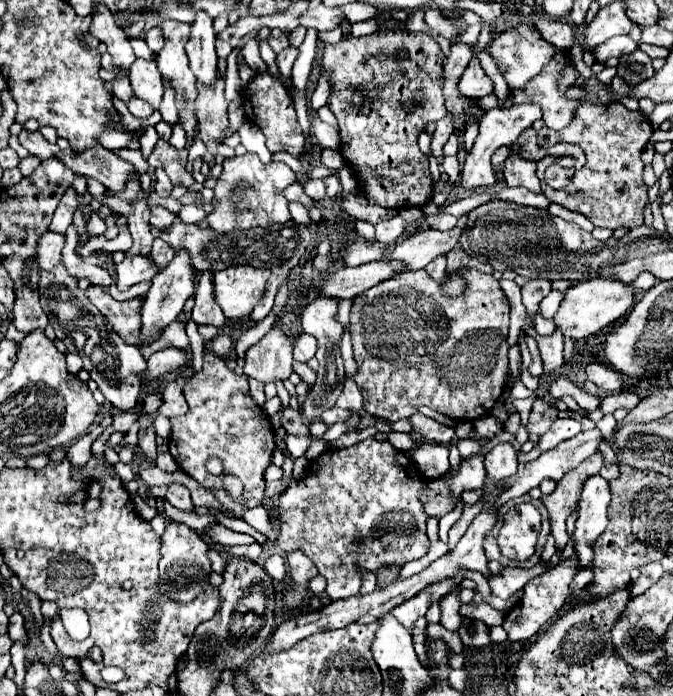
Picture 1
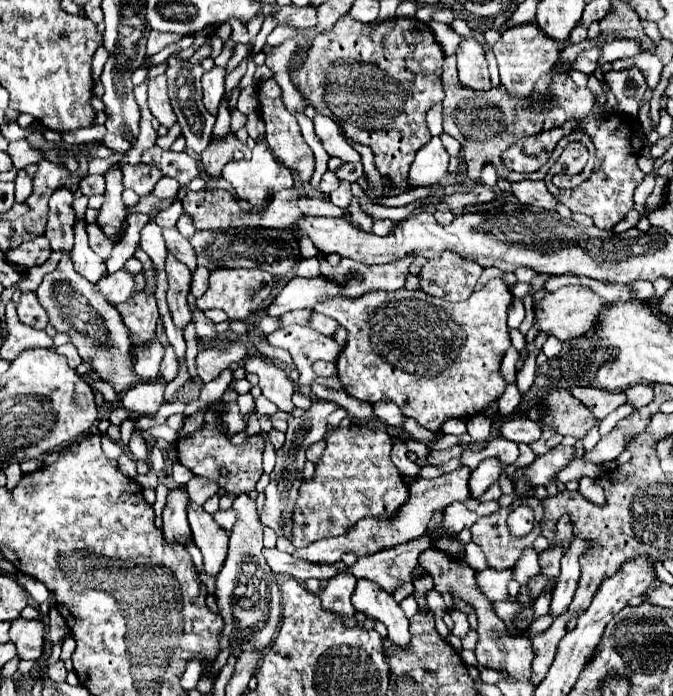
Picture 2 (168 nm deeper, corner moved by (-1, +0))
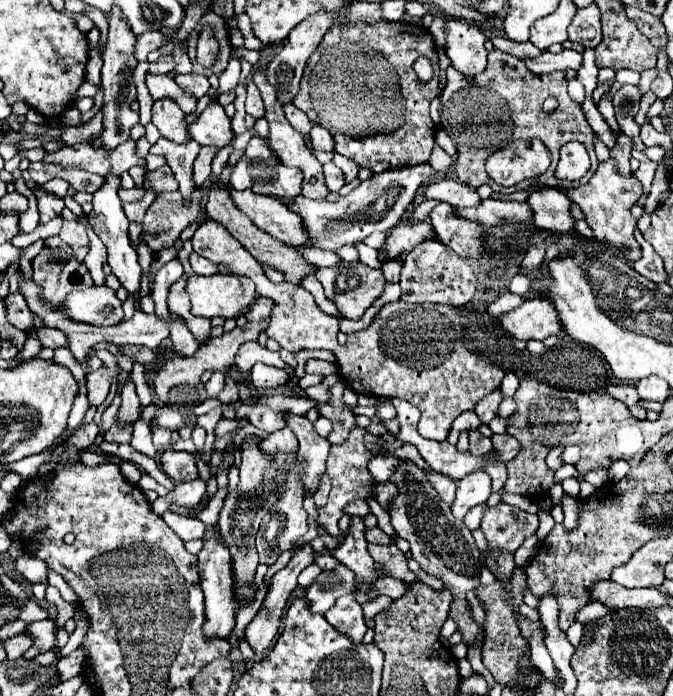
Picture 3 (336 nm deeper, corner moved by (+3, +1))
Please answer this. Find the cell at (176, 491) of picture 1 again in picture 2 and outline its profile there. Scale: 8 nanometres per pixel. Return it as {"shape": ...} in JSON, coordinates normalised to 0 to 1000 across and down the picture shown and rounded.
{"shape":[[[294,724],[279,727],[279,750],[285,761],[285,776],[300,790],[306,825],[321,828],[324,819],[330,819],[330,807],[336,805],[339,767]]]}

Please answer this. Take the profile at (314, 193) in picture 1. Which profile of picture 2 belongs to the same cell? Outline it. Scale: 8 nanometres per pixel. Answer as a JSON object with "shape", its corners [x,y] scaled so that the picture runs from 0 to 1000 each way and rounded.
{"shape":[[[484,247],[481,253],[478,253],[478,261],[475,261],[475,273],[478,276],[484,276],[484,279],[490,279],[493,273],[499,273],[502,270],[502,264],[505,264],[505,259],[502,259],[502,253],[496,250],[496,247]]]}

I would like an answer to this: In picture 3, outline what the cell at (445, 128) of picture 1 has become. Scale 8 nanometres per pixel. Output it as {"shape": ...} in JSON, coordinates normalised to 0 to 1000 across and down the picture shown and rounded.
{"shape":[[[639,234],[615,237],[612,243],[588,243],[588,246],[568,246],[553,249],[550,257],[538,260],[526,274],[520,274],[514,283],[505,283],[496,292],[487,289],[464,289],[452,280],[443,280],[431,300],[443,303],[443,309],[455,318],[455,326],[461,335],[467,335],[467,346],[473,346],[473,355],[499,361],[511,352],[523,352],[529,346],[541,346],[550,335],[568,332],[577,335],[585,329],[585,323],[594,320],[594,312],[600,309],[603,297],[612,292],[618,274],[642,257],[648,246]]]}

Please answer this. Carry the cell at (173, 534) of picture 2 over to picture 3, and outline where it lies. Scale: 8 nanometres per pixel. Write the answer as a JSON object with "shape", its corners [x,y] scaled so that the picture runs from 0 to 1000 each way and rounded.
{"shape":[[[288,688],[279,694],[262,694],[250,711],[235,714],[226,723],[229,734],[250,734],[253,728],[291,728],[306,705],[306,694],[300,688]]]}

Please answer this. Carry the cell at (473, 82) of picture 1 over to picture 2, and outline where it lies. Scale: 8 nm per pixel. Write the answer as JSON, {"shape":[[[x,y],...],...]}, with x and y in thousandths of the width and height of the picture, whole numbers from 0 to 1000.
{"shape":[[[686,55],[681,72],[681,106],[684,118],[701,129],[728,129],[728,106],[725,86],[719,80],[719,69],[704,55]]]}

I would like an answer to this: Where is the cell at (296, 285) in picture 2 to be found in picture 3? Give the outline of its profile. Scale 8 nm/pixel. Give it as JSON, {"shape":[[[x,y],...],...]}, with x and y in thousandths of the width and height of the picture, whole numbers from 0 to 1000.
{"shape":[[[383,427],[383,432],[377,432],[377,438],[371,441],[371,447],[366,450],[366,458],[377,461],[377,464],[398,461],[404,441],[407,441],[407,432],[401,432],[395,427]]]}

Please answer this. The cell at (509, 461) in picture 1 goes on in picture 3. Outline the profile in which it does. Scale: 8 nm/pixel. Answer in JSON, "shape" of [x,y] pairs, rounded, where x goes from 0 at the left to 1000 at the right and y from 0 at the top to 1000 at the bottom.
{"shape":[[[704,677],[692,682],[686,691],[681,691],[681,708],[678,708],[675,728],[672,728],[675,743],[686,746],[692,734],[701,731],[704,726],[722,723],[725,711],[728,711],[728,682],[725,680]]]}

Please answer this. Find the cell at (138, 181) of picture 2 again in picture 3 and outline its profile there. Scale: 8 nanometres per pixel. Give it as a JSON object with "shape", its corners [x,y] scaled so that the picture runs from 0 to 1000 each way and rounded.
{"shape":[[[241,237],[232,246],[220,246],[217,257],[223,263],[223,274],[229,277],[244,277],[244,274],[264,274],[264,260],[259,249],[253,249],[253,240]]]}

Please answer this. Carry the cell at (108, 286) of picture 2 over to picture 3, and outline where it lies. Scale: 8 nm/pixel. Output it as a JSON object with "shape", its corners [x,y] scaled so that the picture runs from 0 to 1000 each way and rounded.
{"shape":[[[158,409],[110,418],[92,438],[98,438],[104,458],[131,467],[172,467],[184,455],[181,432],[172,427],[172,418]]]}

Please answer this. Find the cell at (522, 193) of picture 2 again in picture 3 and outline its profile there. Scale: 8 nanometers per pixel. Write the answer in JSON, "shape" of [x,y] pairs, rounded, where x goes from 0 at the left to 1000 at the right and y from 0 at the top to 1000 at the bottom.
{"shape":[[[799,269],[782,286],[793,306],[793,323],[826,335],[853,335],[853,315],[847,312],[847,289],[826,269]]]}

